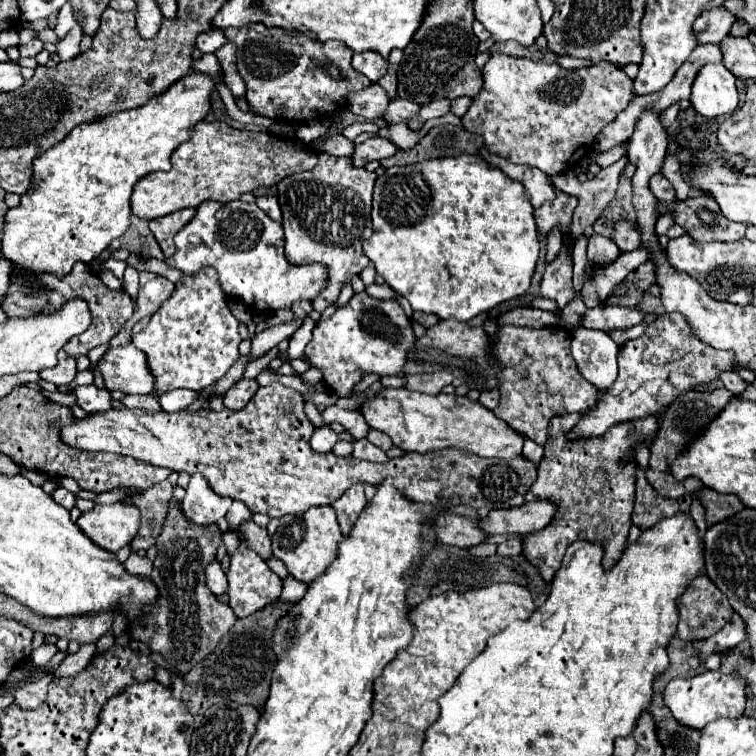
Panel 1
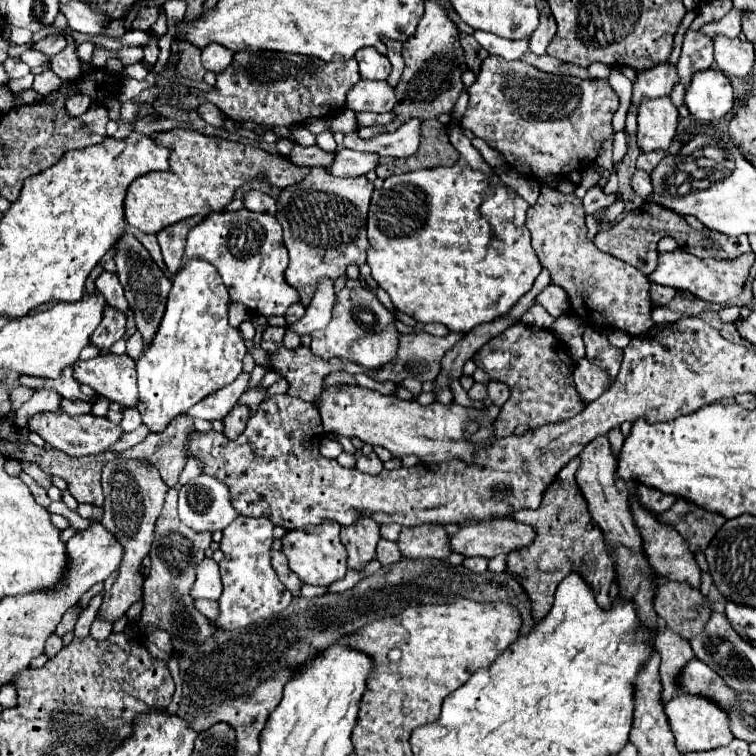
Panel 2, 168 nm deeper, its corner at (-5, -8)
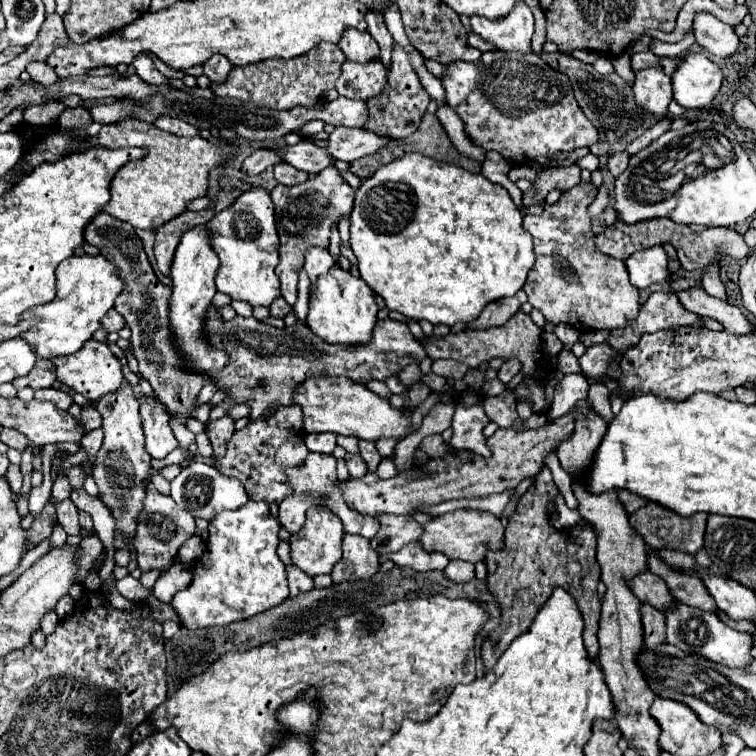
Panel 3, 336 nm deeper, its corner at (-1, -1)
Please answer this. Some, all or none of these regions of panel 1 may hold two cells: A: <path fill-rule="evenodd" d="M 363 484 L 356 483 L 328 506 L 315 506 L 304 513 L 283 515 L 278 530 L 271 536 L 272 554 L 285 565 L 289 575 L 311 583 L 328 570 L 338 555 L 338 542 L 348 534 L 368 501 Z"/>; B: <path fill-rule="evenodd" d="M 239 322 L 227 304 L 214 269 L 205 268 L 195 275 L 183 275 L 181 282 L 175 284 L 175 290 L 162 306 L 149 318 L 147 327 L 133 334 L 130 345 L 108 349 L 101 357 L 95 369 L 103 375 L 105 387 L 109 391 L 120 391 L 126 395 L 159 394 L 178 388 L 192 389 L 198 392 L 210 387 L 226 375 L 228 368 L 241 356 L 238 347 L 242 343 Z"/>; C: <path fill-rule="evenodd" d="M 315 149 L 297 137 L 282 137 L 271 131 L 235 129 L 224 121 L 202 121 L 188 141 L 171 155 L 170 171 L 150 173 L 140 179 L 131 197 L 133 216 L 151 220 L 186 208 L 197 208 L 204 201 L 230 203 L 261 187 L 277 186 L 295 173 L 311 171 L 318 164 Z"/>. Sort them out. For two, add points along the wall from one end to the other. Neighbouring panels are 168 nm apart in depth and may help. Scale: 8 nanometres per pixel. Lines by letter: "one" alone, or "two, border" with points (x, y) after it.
A: two, border (331, 505), (339, 528), (345, 535)
B: two, border (131, 344), (145, 354), (148, 368), (155, 379), (155, 391)
C: one

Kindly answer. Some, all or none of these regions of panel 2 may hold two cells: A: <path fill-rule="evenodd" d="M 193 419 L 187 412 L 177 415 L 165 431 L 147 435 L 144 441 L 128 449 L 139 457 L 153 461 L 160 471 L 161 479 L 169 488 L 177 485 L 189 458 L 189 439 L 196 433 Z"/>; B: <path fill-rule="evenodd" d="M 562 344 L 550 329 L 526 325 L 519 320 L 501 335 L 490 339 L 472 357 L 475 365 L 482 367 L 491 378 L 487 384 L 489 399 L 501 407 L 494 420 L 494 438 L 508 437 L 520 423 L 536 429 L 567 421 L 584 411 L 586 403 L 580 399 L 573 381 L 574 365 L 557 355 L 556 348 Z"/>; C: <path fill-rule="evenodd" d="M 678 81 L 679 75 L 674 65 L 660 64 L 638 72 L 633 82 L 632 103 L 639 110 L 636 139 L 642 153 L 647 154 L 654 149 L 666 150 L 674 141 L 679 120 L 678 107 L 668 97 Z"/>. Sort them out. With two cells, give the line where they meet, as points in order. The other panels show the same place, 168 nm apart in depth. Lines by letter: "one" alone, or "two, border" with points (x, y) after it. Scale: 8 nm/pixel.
A: one
B: two, border (491, 380), (501, 380), (509, 387), (509, 395), (501, 407)
C: two, border (667, 97), (646, 97), (639, 106)

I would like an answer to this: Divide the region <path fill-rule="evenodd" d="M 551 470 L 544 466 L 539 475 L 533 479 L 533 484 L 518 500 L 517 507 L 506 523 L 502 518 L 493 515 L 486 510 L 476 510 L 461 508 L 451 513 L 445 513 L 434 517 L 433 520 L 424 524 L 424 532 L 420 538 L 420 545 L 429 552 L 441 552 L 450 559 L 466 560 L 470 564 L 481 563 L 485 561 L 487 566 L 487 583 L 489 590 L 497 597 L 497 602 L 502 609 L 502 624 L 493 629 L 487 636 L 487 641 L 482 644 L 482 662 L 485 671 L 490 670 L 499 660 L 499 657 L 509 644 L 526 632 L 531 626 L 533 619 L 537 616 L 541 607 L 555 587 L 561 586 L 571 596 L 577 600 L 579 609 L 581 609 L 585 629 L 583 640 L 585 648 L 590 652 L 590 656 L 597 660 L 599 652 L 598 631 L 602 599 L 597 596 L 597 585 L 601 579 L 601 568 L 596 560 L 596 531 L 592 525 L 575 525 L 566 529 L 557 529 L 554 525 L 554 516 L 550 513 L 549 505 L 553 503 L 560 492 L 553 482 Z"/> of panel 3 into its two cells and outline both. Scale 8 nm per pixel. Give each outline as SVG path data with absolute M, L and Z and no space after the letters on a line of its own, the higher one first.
M544 466L533 484L518 500L517 507L505 523L505 544L502 551L489 551L484 558L489 590L502 609L502 624L493 629L482 644L482 662L490 670L509 644L526 632L555 587L561 586L577 600L585 629L583 640L590 656L597 660L598 631L602 599L597 596L601 568L596 560L596 531L592 525L575 525L557 529L549 505L560 492L553 482L551 470Z
M461 508L434 517L423 526L420 545L429 552L441 552L450 559L466 560L470 564L481 563L489 551L502 551L505 544L506 525L502 518L486 510Z

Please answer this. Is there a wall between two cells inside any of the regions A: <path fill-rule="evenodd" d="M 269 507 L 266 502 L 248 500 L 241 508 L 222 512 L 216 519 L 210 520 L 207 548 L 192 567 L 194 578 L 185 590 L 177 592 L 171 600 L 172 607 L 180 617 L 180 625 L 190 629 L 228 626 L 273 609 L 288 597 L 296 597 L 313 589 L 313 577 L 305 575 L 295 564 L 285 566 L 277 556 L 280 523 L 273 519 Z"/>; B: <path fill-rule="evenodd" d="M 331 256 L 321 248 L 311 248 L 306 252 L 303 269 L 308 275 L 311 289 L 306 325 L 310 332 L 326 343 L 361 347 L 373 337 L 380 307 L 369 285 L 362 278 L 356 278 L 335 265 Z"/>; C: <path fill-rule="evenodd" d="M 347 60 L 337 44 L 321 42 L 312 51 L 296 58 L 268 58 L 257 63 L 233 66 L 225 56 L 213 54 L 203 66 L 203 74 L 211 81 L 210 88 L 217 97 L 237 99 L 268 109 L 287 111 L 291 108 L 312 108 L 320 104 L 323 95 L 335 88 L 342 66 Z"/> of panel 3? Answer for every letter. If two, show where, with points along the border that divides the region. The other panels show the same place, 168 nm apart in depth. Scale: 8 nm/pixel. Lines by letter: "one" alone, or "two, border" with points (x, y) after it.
A: two, border (285, 566), (284, 571), (290, 596)
B: two, border (334, 265), (316, 280), (312, 290)
C: two, border (234, 66), (222, 81), (211, 82)

